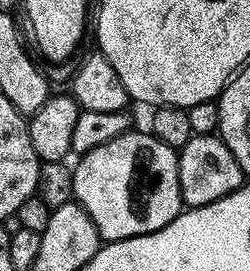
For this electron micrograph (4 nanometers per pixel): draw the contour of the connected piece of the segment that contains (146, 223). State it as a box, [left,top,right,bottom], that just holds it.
[73,131,184,242]

